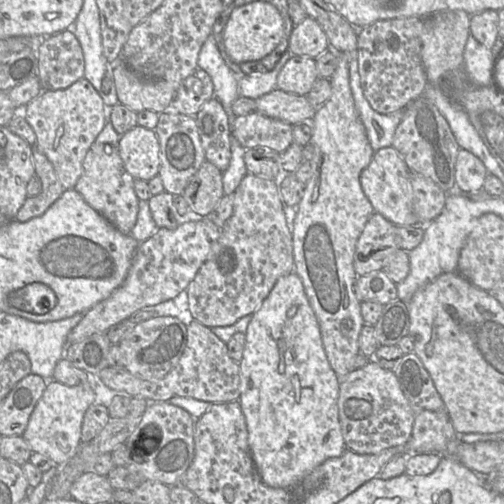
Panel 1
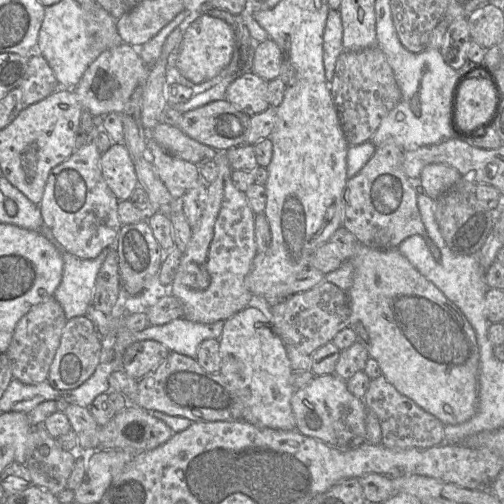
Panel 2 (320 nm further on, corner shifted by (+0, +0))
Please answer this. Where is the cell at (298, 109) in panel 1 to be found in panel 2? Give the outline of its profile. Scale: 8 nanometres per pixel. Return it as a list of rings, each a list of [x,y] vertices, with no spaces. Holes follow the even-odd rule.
[[[218,100],[184,112],[177,127],[204,145],[226,151],[244,143],[250,118],[227,100]]]

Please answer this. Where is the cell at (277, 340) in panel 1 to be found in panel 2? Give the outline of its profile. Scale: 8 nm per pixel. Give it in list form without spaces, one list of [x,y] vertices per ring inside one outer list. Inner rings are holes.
[[[246,307],[224,321],[219,338],[221,356],[220,374],[226,378],[243,404],[243,420],[259,427],[279,430],[296,430],[296,420],[291,407],[295,389],[290,384],[293,372],[287,348],[275,332],[267,316],[256,307]]]

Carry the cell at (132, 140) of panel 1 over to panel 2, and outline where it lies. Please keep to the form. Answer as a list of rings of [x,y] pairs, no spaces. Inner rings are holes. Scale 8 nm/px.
[[[121,143],[112,146],[101,155],[100,169],[102,176],[119,201],[128,200],[138,185],[133,161],[128,149]]]

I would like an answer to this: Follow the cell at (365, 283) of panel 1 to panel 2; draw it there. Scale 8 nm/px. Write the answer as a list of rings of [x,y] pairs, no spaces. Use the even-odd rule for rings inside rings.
[[[325,280],[270,308],[270,323],[285,346],[293,346],[306,355],[312,355],[321,346],[331,342],[339,331],[348,327],[350,316],[348,292]]]

